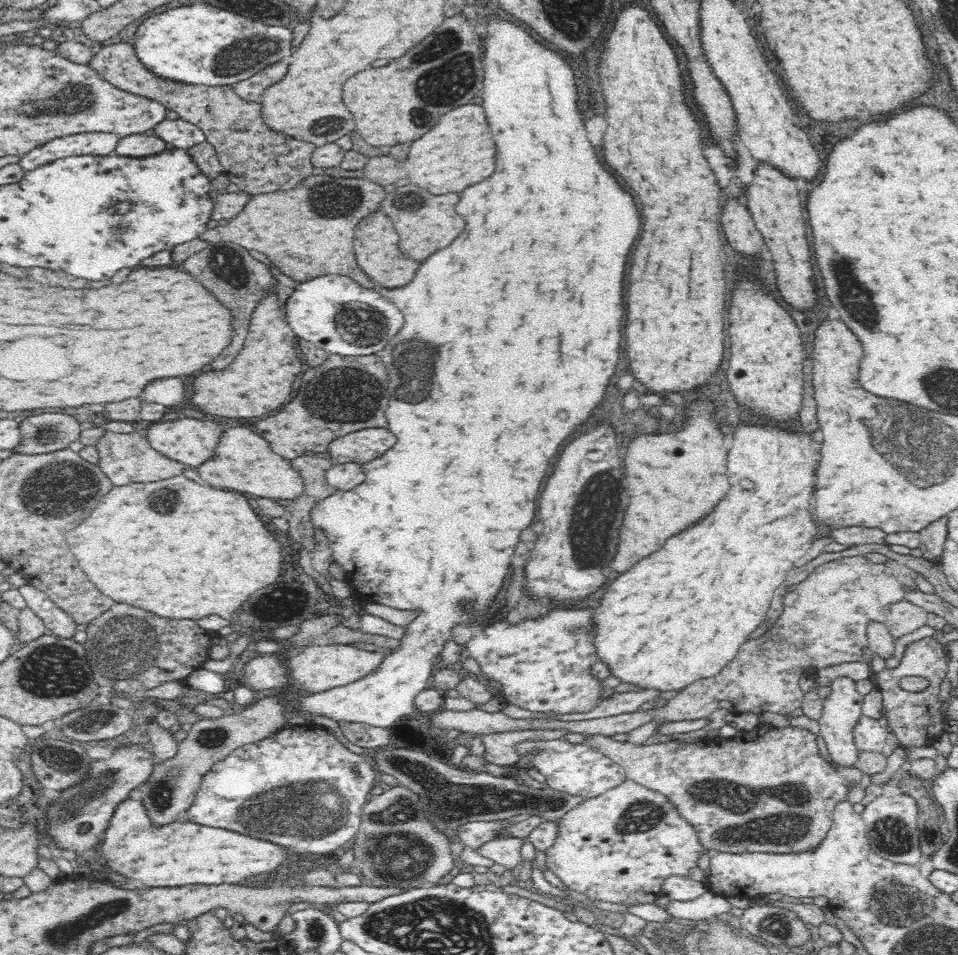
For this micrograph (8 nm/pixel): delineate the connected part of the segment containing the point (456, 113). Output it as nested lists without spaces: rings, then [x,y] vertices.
[[[476,104],[460,106],[444,114],[432,130],[422,138],[412,142],[410,154],[402,164],[406,164],[412,184],[418,184],[432,194],[460,192],[480,180],[486,180],[494,172],[496,146],[488,130],[484,108]]]

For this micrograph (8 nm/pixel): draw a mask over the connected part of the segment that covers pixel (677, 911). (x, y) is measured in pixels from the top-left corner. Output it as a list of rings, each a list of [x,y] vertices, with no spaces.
[[[708,890],[694,900],[669,899],[662,908],[672,917],[685,918],[686,920],[704,920],[704,918],[718,917],[720,914],[726,914],[729,917],[732,907],[727,898]]]

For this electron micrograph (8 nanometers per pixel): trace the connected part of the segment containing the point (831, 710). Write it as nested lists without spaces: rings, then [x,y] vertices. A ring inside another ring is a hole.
[[[847,676],[834,677],[829,685],[830,693],[823,700],[822,716],[818,723],[820,734],[826,743],[829,757],[842,766],[852,766],[858,762],[859,748],[853,739],[853,730],[862,714],[864,695],[856,689],[856,681]]]

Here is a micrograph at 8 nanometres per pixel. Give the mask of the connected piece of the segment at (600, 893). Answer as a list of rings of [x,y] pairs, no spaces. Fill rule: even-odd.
[[[626,780],[594,798],[586,799],[556,820],[558,832],[554,844],[545,850],[545,864],[567,888],[574,888],[593,900],[616,904],[648,904],[662,892],[660,886],[668,876],[688,876],[704,847],[688,820],[674,809],[664,795]]]

